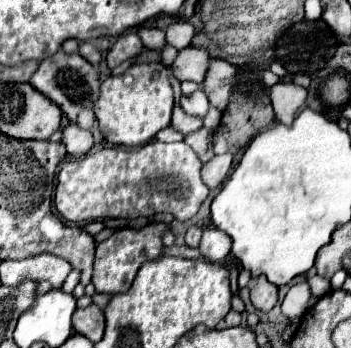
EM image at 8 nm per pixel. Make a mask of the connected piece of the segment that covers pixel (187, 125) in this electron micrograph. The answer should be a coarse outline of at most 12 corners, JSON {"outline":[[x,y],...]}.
{"outline":[[173,109],[171,127],[187,137],[203,127],[203,119]]}

